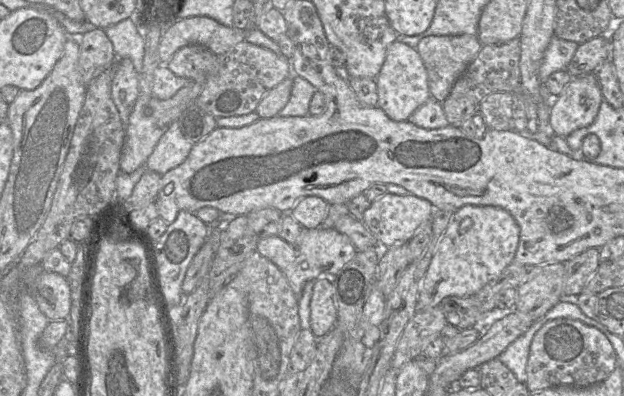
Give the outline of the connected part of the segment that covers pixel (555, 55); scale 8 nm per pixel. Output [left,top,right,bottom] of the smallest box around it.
[539,35,579,84]

